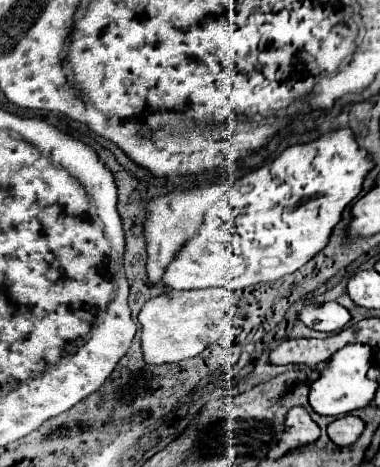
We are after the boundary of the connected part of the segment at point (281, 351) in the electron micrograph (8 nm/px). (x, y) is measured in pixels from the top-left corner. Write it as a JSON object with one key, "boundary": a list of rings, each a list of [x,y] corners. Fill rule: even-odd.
{"boundary":[[[290,338],[280,342],[270,354],[274,364],[304,362],[308,368],[316,368],[316,364],[326,358],[330,356],[326,354],[326,340],[322,338]]]}

